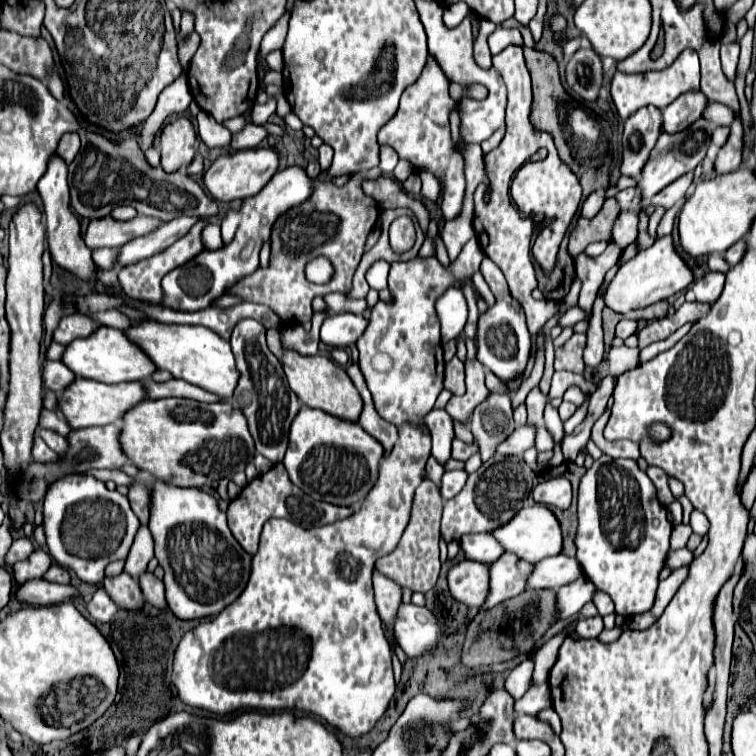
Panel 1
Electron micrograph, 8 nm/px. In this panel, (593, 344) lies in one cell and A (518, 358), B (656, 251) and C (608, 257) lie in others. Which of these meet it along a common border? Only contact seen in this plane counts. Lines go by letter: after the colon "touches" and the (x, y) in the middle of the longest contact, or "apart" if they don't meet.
A: apart
B: touches (606, 286)
C: touches (600, 286)

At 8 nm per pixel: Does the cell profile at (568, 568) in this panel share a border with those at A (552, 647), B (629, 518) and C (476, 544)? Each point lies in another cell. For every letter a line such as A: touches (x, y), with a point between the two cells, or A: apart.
A: apart
B: touches (579, 564)
C: apart

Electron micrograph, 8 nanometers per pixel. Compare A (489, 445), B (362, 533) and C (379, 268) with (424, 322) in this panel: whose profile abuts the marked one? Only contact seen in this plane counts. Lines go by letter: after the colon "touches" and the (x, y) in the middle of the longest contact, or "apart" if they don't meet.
A: apart
B: touches (406, 422)
C: touches (387, 276)

